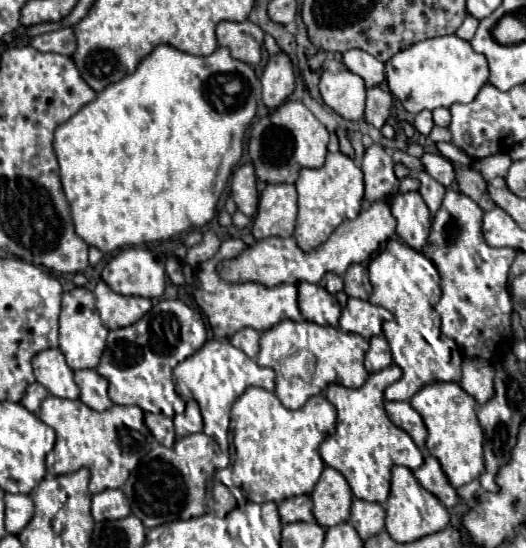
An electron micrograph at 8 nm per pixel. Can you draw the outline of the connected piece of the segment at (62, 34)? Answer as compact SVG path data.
M62 27L62 29L50 31L50 33L42 33L42 35L32 37L30 45L42 53L54 51L60 55L72 55L76 49L76 37L70 27Z

